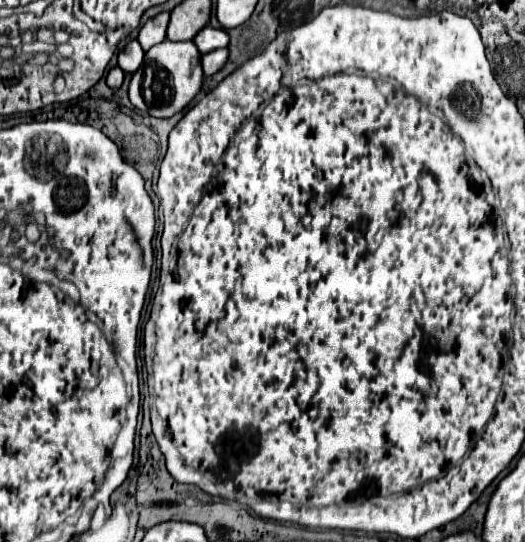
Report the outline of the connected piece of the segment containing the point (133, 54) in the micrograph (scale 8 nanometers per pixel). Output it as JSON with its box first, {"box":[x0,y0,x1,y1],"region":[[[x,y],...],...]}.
{"box":[119,40,143,72],"region":[[[131,40],[121,52],[119,52],[119,68],[123,72],[135,72],[143,62],[143,48],[137,40]]]}

